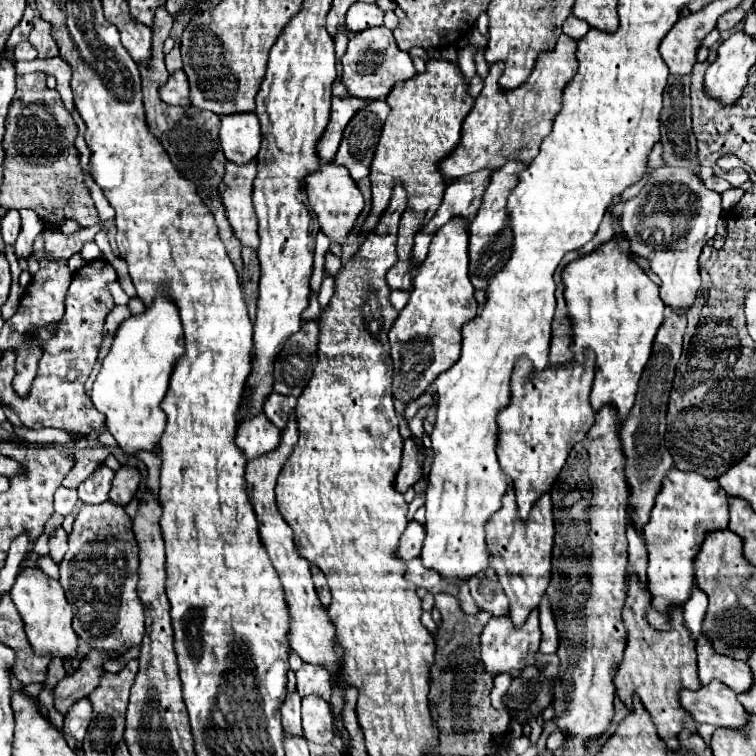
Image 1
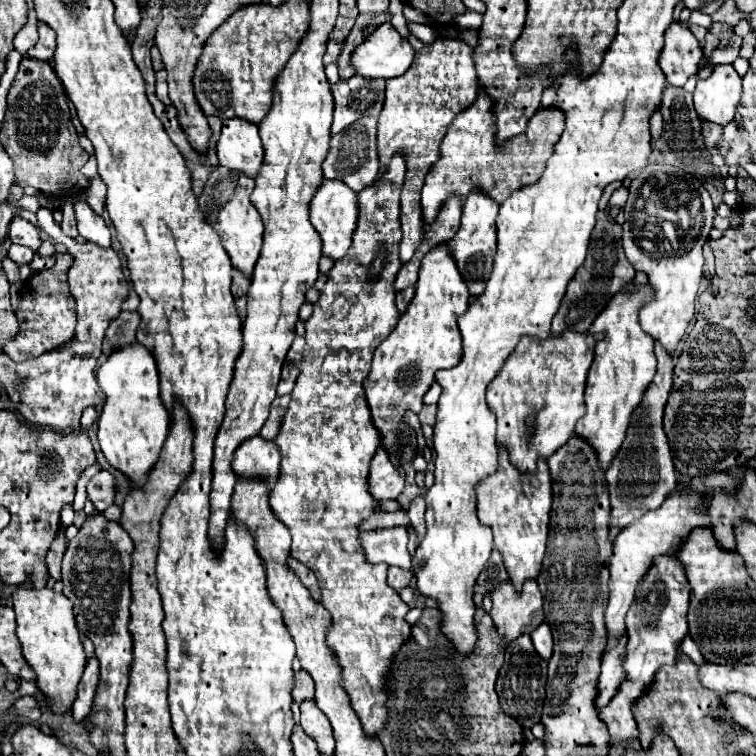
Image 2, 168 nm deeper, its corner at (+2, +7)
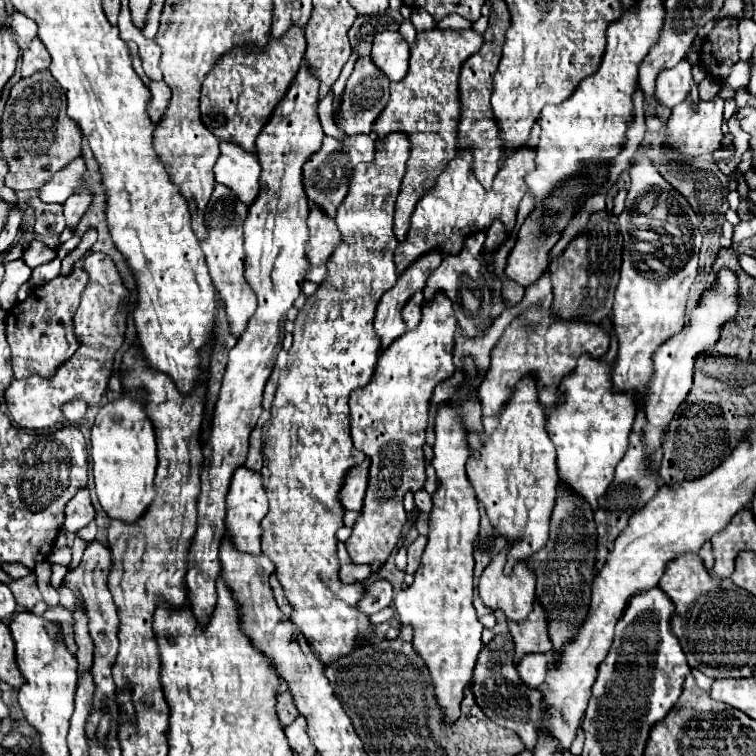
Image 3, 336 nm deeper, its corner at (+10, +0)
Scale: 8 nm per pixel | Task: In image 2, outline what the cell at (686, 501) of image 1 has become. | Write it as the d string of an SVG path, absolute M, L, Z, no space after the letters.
M662 556L654 562L648 576L638 584L638 592L630 612L626 614L626 634L628 644L624 650L624 680L618 686L614 698L600 710L600 720L606 724L612 740L626 742L638 738L636 720L632 714L632 706L636 700L646 696L646 688L654 684L654 676L658 668L664 664L674 664L678 656L678 648L688 634L688 598L690 586L686 584L686 576L676 556Z

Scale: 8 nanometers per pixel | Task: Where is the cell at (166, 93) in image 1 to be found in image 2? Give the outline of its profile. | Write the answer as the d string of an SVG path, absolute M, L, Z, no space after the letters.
M164 70L156 72L156 96L158 96L158 100L162 100L166 106L170 104L168 84L166 84L166 72L164 72Z

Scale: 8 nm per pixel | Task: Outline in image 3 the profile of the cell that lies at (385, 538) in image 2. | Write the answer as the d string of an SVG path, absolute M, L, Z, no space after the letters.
M338 543L338 557L340 557L340 563L342 563L342 571L340 571L342 583L354 583L354 581L364 581L364 579L372 577L372 565L352 563L344 543Z

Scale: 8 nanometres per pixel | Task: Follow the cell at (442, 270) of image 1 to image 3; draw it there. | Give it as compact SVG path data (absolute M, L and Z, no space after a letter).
M440 291L438 295L434 295L432 301L426 301L422 305L422 319L418 327L394 339L390 347L386 347L380 353L380 359L376 363L376 369L370 381L364 387L352 391L350 395L350 425L352 425L354 447L362 451L364 455L368 455L372 461L364 507L352 527L352 535L346 541L346 549L354 563L372 563L372 561L384 563L390 557L390 551L396 547L402 535L402 525L408 519L402 505L402 497L406 491L414 493L424 487L426 473L424 473L422 445L426 441L424 431L428 425L428 403L430 403L434 387L440 381L446 381L448 377L452 377L456 371L456 365L452 361L454 327L456 327L456 317L452 311L452 301Z

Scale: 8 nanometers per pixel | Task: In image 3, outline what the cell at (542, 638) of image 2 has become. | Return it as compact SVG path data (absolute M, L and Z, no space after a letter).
M528 653L528 655L524 655L522 661L518 663L518 671L520 671L520 677L522 677L524 685L538 687L546 679L548 655L546 653Z

